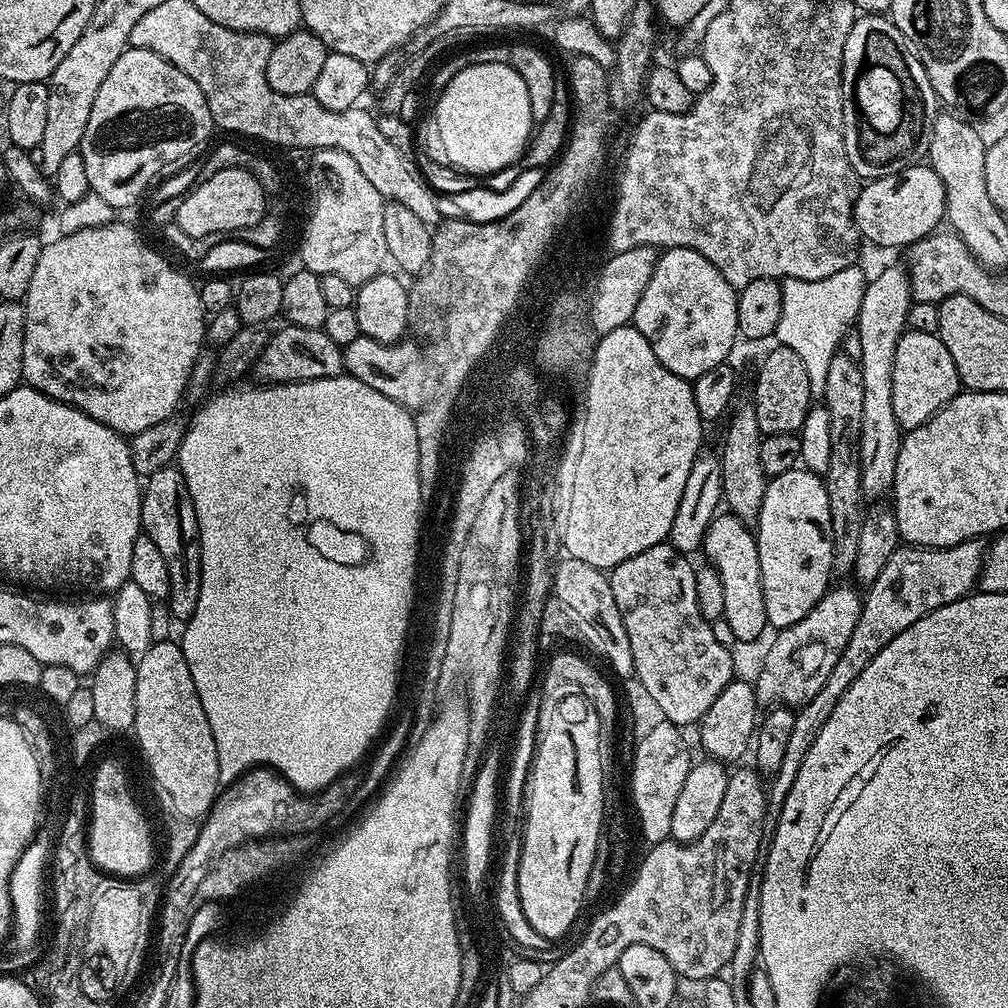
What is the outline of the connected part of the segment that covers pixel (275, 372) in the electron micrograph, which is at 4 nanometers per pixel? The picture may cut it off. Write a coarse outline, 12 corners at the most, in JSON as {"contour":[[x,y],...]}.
{"contour":[[285,323],[254,365],[268,384],[345,375],[323,328]]}

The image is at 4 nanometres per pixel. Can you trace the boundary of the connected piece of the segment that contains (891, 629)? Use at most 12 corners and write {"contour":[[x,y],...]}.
{"contour":[[900,546],[863,593],[830,678],[796,712],[764,819],[882,646],[977,587],[986,548]]}

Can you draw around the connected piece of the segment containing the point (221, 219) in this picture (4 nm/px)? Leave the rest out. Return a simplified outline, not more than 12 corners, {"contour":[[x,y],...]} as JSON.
{"contour":[[246,169],[204,176],[174,223],[191,236],[265,219],[269,197]]}

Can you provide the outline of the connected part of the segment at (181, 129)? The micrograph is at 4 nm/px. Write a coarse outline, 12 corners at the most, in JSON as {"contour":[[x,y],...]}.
{"contour":[[129,46],[78,151],[112,208],[212,132],[194,78]]}

